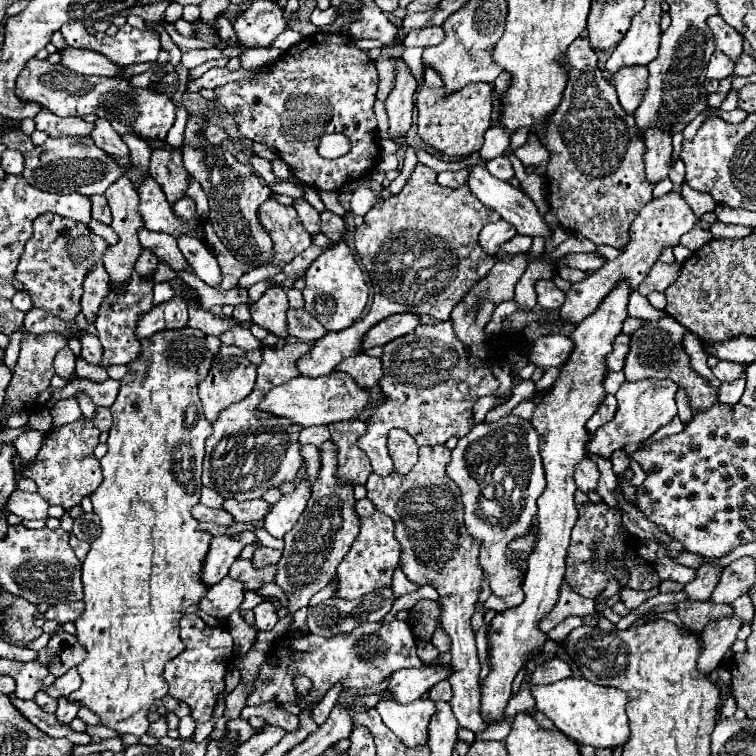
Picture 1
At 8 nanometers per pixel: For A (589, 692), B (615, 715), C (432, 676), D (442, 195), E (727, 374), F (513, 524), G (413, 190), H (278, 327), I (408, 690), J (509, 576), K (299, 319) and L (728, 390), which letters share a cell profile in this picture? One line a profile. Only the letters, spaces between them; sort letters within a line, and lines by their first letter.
A B
C I
D G
E
F J
H
K
L

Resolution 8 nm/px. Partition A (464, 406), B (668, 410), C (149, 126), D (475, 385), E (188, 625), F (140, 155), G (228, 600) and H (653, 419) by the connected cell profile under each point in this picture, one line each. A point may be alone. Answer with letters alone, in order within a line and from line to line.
A D
B H
C
E
F
G

